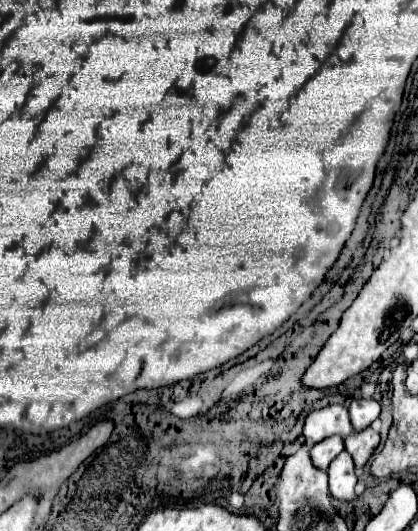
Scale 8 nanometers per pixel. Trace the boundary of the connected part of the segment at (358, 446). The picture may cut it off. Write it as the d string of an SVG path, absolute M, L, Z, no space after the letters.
M371 427L363 431L355 431L353 435L345 437L345 449L351 453L357 469L361 469L369 461L377 445L379 445L379 435Z

